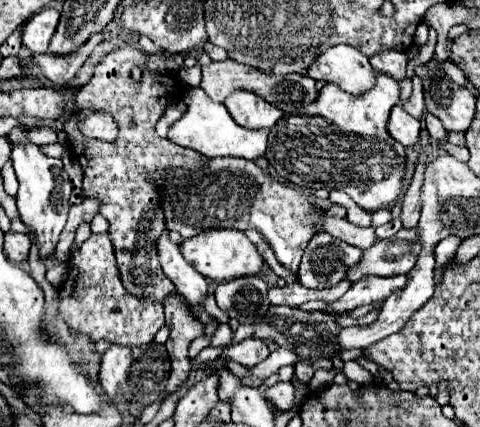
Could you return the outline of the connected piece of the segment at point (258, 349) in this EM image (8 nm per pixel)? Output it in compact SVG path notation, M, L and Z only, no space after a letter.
M247 338L223 352L223 358L231 358L243 366L255 366L265 360L265 356L269 356L269 346L259 338Z

